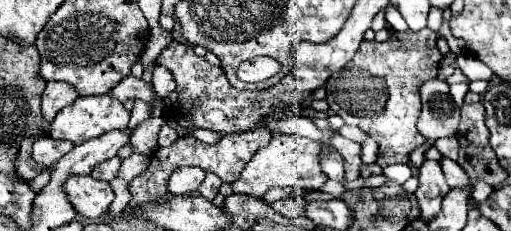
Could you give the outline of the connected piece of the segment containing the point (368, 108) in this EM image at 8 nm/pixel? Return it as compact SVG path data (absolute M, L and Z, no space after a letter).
M429 28L411 34L391 34L387 42L361 42L355 58L347 62L333 78L329 78L327 102L331 112L339 114L345 124L359 126L379 142L377 164L381 168L391 164L407 164L411 150L421 146L425 138L417 130L421 112L419 86L437 76L441 52L437 50L437 34Z

